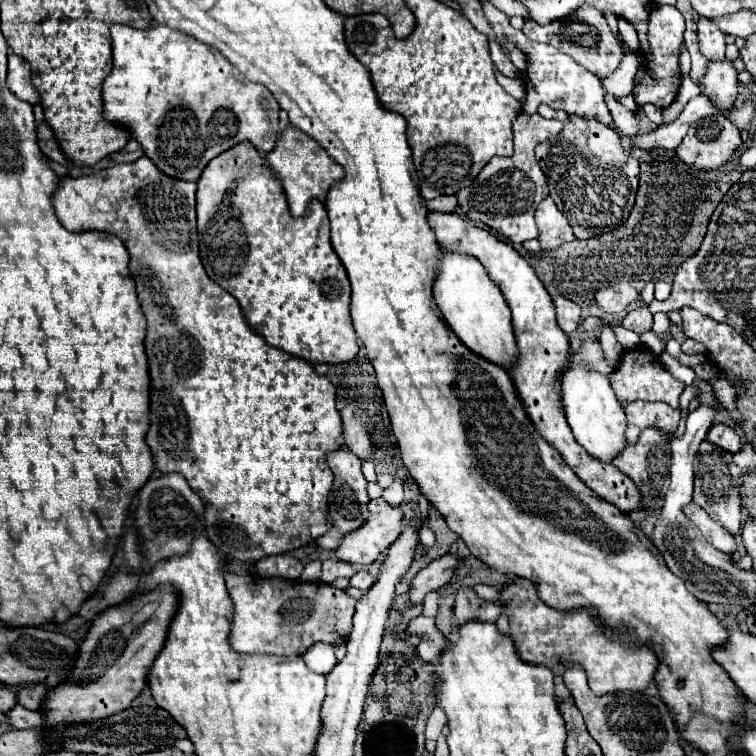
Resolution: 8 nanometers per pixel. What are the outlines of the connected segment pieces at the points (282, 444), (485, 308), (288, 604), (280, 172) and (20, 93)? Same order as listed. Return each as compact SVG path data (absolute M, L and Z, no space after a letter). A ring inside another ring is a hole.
M142 157L134 163L128 165L114 165L108 169L102 169L100 173L88 175L86 179L60 179L60 185L54 193L54 207L60 223L68 231L106 231L116 237L120 237L130 253L130 273L136 281L136 291L138 291L138 301L142 305L142 311L148 319L148 333L146 333L146 355L148 355L148 365L150 365L150 377L152 377L152 391L150 391L150 431L146 435L146 443L150 445L154 453L154 463L156 469L162 473L180 473L186 477L190 487L202 497L206 503L206 531L208 539L218 547L222 555L228 559L236 559L242 563L256 563L258 559L278 555L278 553L288 553L300 547L306 547L310 541L322 537L330 527L324 527L330 523L330 513L328 513L328 497L330 489L334 483L334 473L330 471L326 463L326 455L330 451L340 449L342 443L342 421L340 413L336 411L336 389L334 385L318 375L310 363L304 359L296 359L288 355L286 351L276 351L274 347L268 347L266 341L256 335L250 327L246 327L246 319L240 311L238 301L218 287L204 271L204 265L198 255L198 235L196 235L196 209L194 209L194 195L196 195L196 183L190 181L180 181L164 175L158 171L158 167L148 159Z
M444 251L440 257L440 273L432 291L442 319L470 351L476 351L476 355L482 359L504 369L514 367L514 359L518 359L518 345L514 343L510 309L500 289L488 279L478 259Z
M226 571L226 585L234 601L234 621L230 645L238 653L266 653L266 655L302 655L316 641L330 645L344 645L352 631L352 615L358 599L352 599L344 589L332 587L330 603L324 607L326 591L318 583L302 583L294 579L234 575ZM268 581L268 591L266 591ZM284 589L284 593L282 593Z
M288 125L288 129L282 133L280 141L276 143L276 149L266 153L266 161L284 185L290 213L294 217L302 217L308 203L314 199L326 203L326 195L334 181L340 181L344 177L344 169L330 155L326 155L320 143L316 143L312 137L308 137L304 131L298 131L292 125Z
M14 53L8 55L8 87L10 91L22 99L22 101L28 101L28 103L38 103L40 97L36 93L36 89L32 87L30 83L30 63Z

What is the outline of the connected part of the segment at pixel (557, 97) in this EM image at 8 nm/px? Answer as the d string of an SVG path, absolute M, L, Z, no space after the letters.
M484 3L484 13L486 13L488 21L492 23L492 29L498 37L498 43L508 51L516 69L524 75L522 83L526 87L526 103L524 103L526 113L532 115L532 113L536 113L540 103L546 103L548 107L552 107L556 111L562 109L570 115L580 115L580 117L586 117L586 119L598 119L600 123L614 127L612 115L610 115L606 101L604 101L606 91L604 91L604 87L602 87L602 83L596 75L586 71L572 57L560 53L558 49L544 45L544 43L530 41L522 31L514 29L508 23L508 15L498 11L492 3Z

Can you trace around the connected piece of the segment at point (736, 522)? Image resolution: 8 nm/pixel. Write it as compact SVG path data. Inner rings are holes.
M704 441L694 459L694 501L710 515L710 519L722 523L722 527L726 527L726 531L730 531L730 535L734 537L742 531L742 501L738 483L742 483L742 471L734 467L732 453L722 451L718 445Z

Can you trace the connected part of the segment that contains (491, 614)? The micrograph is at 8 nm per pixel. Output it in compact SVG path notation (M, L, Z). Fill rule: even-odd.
M460 589L456 595L456 605L454 605L454 615L456 615L456 623L468 623L470 619L478 619L478 621L486 621L486 623L496 623L498 617L502 613L502 605L500 603L486 603L480 597L476 597L476 593L472 589Z

